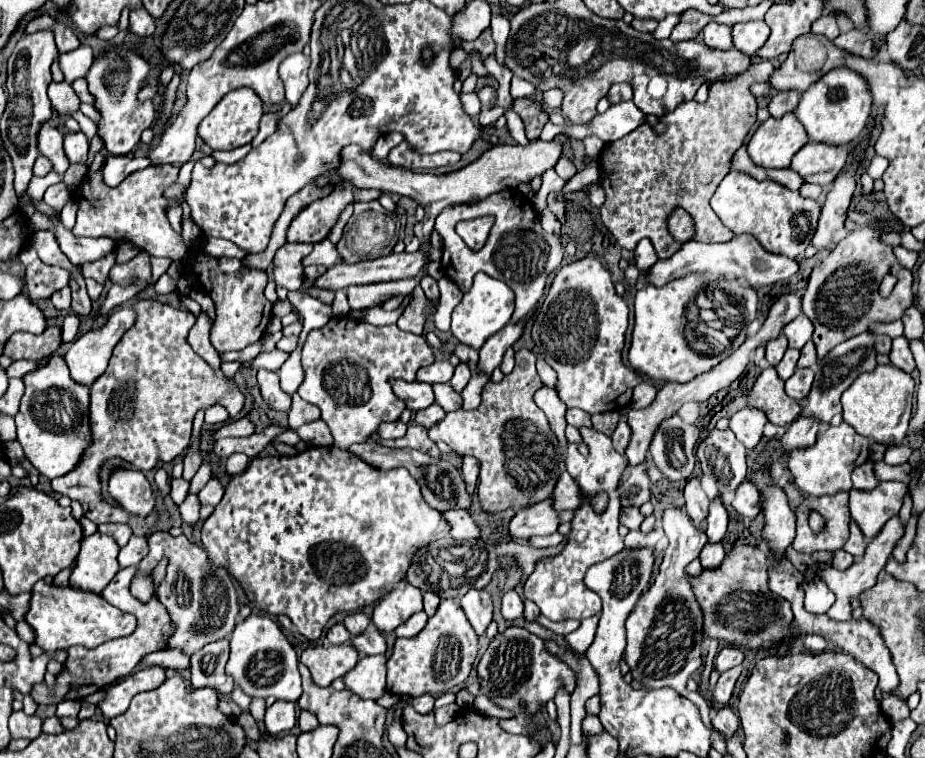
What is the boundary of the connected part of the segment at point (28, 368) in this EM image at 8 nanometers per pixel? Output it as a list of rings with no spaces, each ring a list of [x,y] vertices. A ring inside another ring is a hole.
[[[18,360],[14,361],[9,367],[6,368],[7,377],[18,378],[25,374],[35,371],[40,368],[41,363],[31,360]]]

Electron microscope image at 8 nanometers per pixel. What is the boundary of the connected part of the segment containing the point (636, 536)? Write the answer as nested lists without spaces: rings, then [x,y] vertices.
[[[657,525],[651,533],[641,533],[641,531],[631,531],[625,537],[625,547],[655,547],[657,541],[663,537],[663,527]]]

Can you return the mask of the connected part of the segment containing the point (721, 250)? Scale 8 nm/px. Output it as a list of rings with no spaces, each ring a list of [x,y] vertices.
[[[737,235],[735,239],[727,241],[727,243],[699,243],[699,241],[687,241],[681,251],[677,251],[671,259],[665,259],[665,261],[657,261],[653,267],[651,267],[651,273],[647,275],[649,283],[651,285],[665,285],[673,279],[679,279],[679,277],[685,277],[689,273],[697,273],[697,271],[707,271],[707,273],[723,273],[727,275],[729,279],[745,279],[751,287],[759,285],[771,285],[771,283],[777,283],[777,281],[787,281],[791,275],[797,273],[797,261],[789,259],[789,257],[781,257],[781,255],[775,255],[775,253],[769,253],[765,251],[759,241],[753,237],[753,235]]]

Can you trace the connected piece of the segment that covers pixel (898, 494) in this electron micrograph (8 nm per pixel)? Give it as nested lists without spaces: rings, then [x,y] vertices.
[[[883,481],[875,491],[861,493],[861,491],[849,491],[851,493],[851,519],[859,525],[863,535],[867,539],[873,539],[879,535],[883,525],[899,513],[903,505],[903,497],[907,493],[907,485],[897,481]]]

